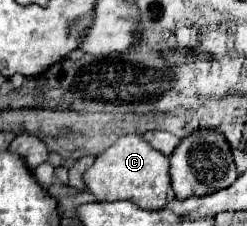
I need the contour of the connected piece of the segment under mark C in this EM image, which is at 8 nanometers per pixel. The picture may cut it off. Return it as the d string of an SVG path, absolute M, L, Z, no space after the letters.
M121 135L111 147L107 147L101 155L95 157L95 163L83 173L83 181L89 193L95 195L97 201L117 201L125 199L141 209L163 209L167 203L167 191L169 191L169 157L153 149L147 141L143 141L141 135Z

